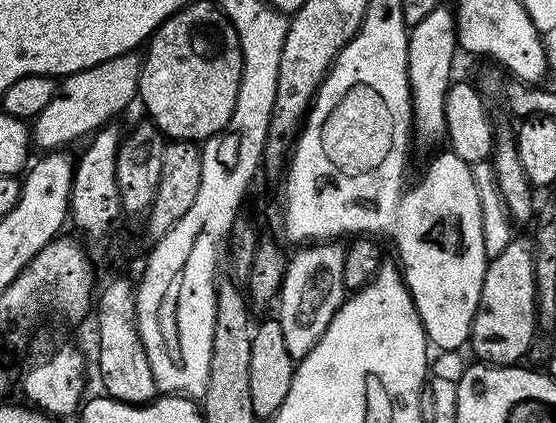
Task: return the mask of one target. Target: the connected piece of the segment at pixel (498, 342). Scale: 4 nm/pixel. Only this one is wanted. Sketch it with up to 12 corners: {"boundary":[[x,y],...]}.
{"boundary":[[534,243],[485,263],[469,349],[512,366],[538,326]]}

